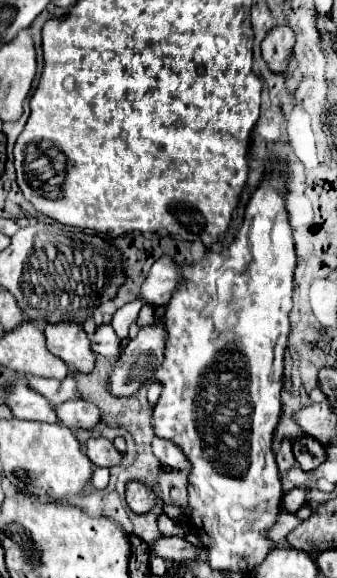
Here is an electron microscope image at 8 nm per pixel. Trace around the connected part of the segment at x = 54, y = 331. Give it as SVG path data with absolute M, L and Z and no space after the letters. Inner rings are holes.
M57 323L57 325L47 325L45 327L45 337L47 337L47 349L63 359L69 369L79 371L79 373L91 373L95 367L95 353L91 351L91 343L83 331L81 325L77 323Z

